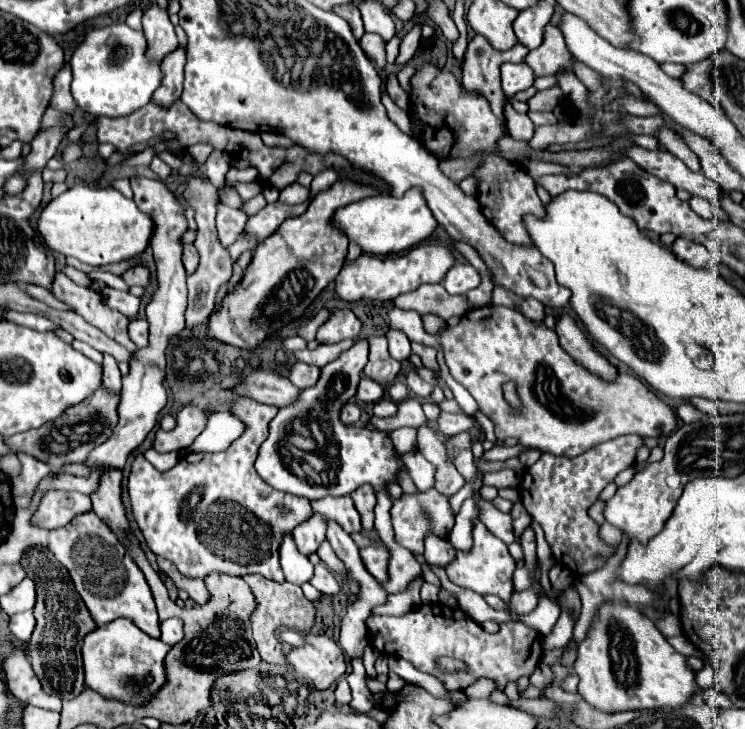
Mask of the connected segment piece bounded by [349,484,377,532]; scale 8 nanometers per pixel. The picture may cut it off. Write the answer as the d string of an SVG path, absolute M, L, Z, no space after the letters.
M363 484L361 488L353 490L349 496L353 498L355 508L357 508L359 514L361 514L363 530L365 530L365 532L373 530L373 520L375 520L375 516L373 516L373 508L375 508L375 504L377 504L377 496L375 496L373 486L371 486L371 484Z

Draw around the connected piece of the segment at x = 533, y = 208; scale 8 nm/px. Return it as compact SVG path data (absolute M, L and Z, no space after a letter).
M483 156L483 166L477 168L473 176L479 178L477 200L481 204L485 218L499 230L499 234L507 242L517 244L517 246L533 246L529 232L523 224L523 216L531 214L535 218L543 218L547 212L545 212L545 206L535 192L533 178L525 172L525 168L521 164L513 164L505 158L499 158L499 156Z

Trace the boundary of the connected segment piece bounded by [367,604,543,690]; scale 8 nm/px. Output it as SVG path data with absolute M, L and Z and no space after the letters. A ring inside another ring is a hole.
M439 604L419 606L405 616L375 616L367 618L369 642L385 656L399 656L411 662L417 670L427 672L443 680L451 690L463 690L471 686L477 678L485 676L499 684L499 690L507 682L515 682L521 676L531 676L535 666L541 660L541 636L527 628L523 622L505 622L501 624L499 634L485 632L477 622L473 622L463 610L445 610ZM451 656L465 660L469 670L443 674L437 668L437 658Z

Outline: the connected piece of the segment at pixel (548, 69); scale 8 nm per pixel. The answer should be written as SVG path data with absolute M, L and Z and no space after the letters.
M546 25L543 44L531 50L525 62L533 68L535 76L555 76L561 70L573 70L573 56L567 50L559 26Z

